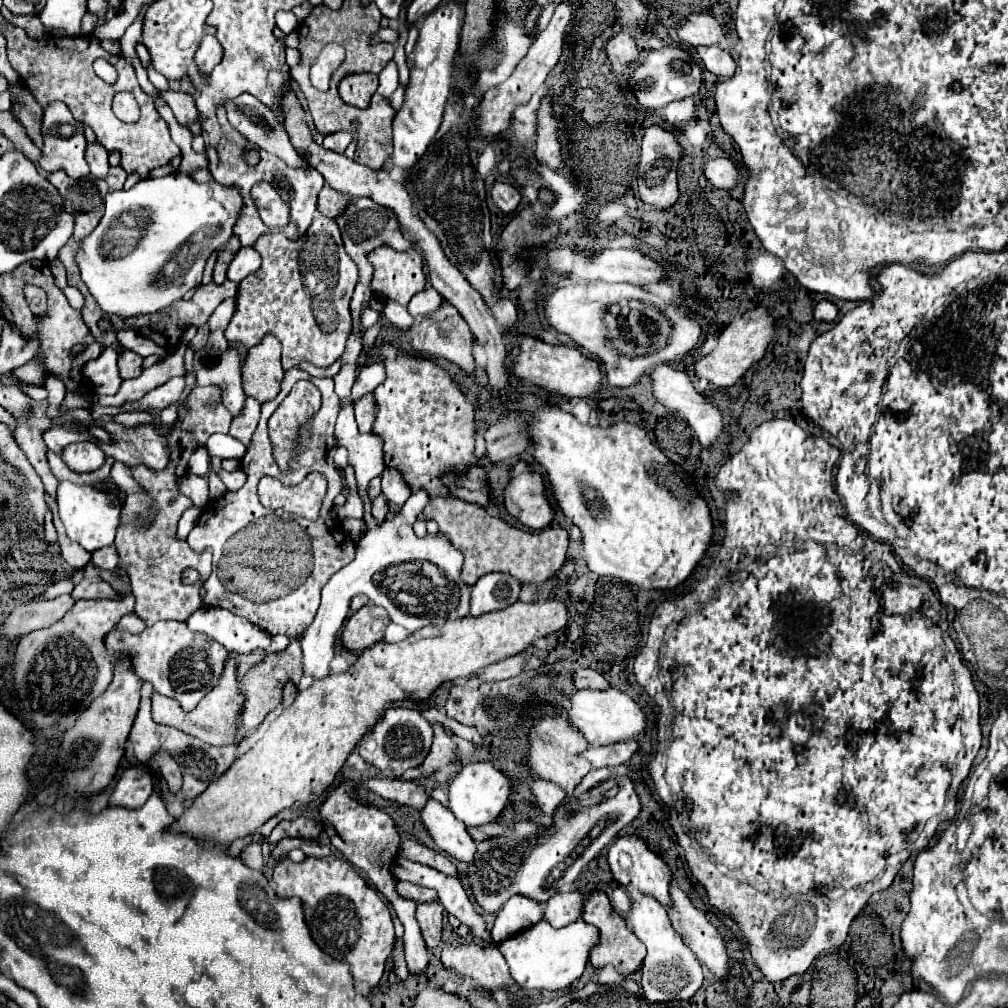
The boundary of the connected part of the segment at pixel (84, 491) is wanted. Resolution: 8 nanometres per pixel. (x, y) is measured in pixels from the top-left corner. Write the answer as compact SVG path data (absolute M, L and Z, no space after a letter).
M60 482L58 486L58 514L66 534L88 552L110 546L114 542L116 528L122 522L122 506L122 494L110 492L102 486L80 486L72 482Z

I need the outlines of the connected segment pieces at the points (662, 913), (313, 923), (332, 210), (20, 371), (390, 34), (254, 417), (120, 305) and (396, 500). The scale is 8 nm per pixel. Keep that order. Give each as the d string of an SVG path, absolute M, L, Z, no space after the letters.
M638 894L630 898L630 910L624 916L626 924L632 928L636 938L646 946L646 956L638 968L640 988L646 1000L666 1002L666 1000L688 1000L702 986L704 974L698 958L688 946L684 946L680 934L672 928L672 922L666 914L666 908L656 902L652 896Z
M330 854L328 858L306 856L302 862L282 858L274 866L272 880L280 898L302 898L304 918L316 944L332 958L348 962L354 980L376 986L394 946L394 926L386 902L368 886L356 868L338 854Z
M328 184L318 194L318 212L322 212L328 218L340 216L350 206L350 198L346 194L338 194Z
M32 360L32 362L28 362L26 366L16 368L14 374L16 374L22 382L26 382L26 384L36 384L36 386L40 386L42 380L46 378L44 370L40 370L40 362L38 362L38 360Z
M391 27L380 28L370 40L370 44L375 45L380 42L395 43L398 39L399 31L397 29Z
M246 398L244 410L238 416L234 416L234 420L232 420L230 434L248 446L248 442L252 438L252 432L256 430L257 422L260 418L260 411L261 404L257 400Z
M178 172L162 178L148 178L130 190L108 192L104 206L106 212L102 220L88 236L84 236L74 260L80 268L82 282L102 312L126 320L142 314L156 314L158 310L180 300L188 290L200 286L206 258L214 250L222 250L232 236L232 226L238 218L242 198L236 188L220 186L216 180L200 184Z
M386 468L382 472L382 494L388 498L390 504L398 506L398 510L400 510L410 496L410 486L404 482L404 478L398 470Z

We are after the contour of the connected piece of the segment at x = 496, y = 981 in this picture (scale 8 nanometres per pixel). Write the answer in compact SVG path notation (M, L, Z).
M446 942L442 948L442 962L456 974L472 978L480 990L494 992L514 984L498 948L480 948L474 944L462 944L456 948Z

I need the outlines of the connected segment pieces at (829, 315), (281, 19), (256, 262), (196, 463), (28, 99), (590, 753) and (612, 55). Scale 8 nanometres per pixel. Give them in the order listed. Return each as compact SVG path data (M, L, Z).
M820 300L814 306L814 320L818 320L818 322L834 322L836 316L838 316L838 310L828 300Z
M280 10L274 18L276 18L276 26L278 26L284 34L290 34L290 32L296 30L296 26L298 26L298 20L296 20L296 16L294 16L292 12Z
M242 246L228 266L228 280L242 282L248 274L252 274L252 270L260 268L260 262L262 262L262 258L254 248Z
M202 446L192 454L192 458L188 462L188 472L196 474L196 476L204 476L208 470L210 470L210 456Z
M10 84L8 90L12 94L12 108L10 108L10 112L26 128L28 138L40 148L40 142L42 142L42 134L40 134L42 106L38 102L34 102L34 98L20 84Z
M626 740L626 742L616 742L608 746L598 746L598 748L590 746L580 756L584 756L592 764L592 768L604 768L604 766L620 766L628 762L636 750L638 750L638 742Z
M624 32L616 34L614 38L610 38L606 42L606 56L612 64L626 66L626 64L634 62L638 58L638 48L634 44L634 38Z

